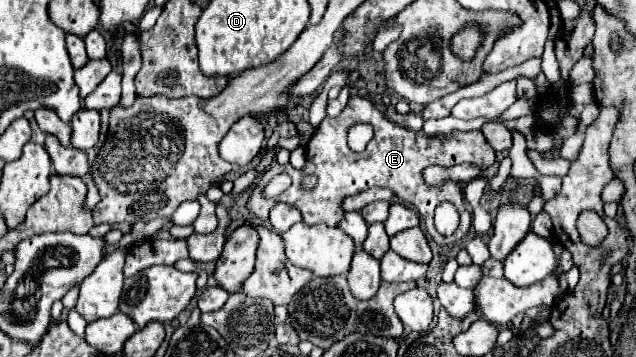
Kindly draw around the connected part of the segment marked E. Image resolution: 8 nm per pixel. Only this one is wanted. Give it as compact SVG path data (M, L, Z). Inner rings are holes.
M350 96L346 108L342 110L340 116L330 118L326 116L314 136L310 138L308 146L306 146L306 168L304 170L296 170L290 164L272 164L270 170L266 170L248 200L248 208L250 212L260 218L260 220L268 220L268 212L276 202L288 202L292 206L296 206L302 212L304 224L328 224L328 226L338 226L338 222L342 220L342 198L350 196L350 194L360 194L362 190L374 188L374 186L384 186L388 190L394 192L394 196L398 196L404 202L410 202L412 206L416 206L416 210L422 214L424 224L428 234L434 238L436 244L440 246L448 246L454 244L458 240L462 240L468 234L472 216L464 206L462 200L462 184L456 184L452 180L448 180L448 184L438 184L436 188L428 188L428 184L422 178L422 170L426 166L438 164L444 168L456 166L456 164L471 163L481 166L485 169L494 164L494 148L486 142L486 138L482 140L482 132L480 130L472 130L472 132L452 132L452 134L438 134L438 136L426 136L424 132L414 132L402 126L396 126L392 122L388 122L384 118L384 114L366 98L362 96ZM358 122L366 122L370 126L374 126L374 138L372 142L366 146L364 152L356 154L348 148L346 144L346 132L350 124L358 124ZM280 172L286 172L292 178L292 186L282 192L276 198L266 198L262 194L264 186ZM306 174L314 174L318 176L318 184L312 190L302 190L300 188L300 180ZM440 202L452 202L458 212L460 212L460 226L452 236L442 236L436 232L434 228L434 208Z

